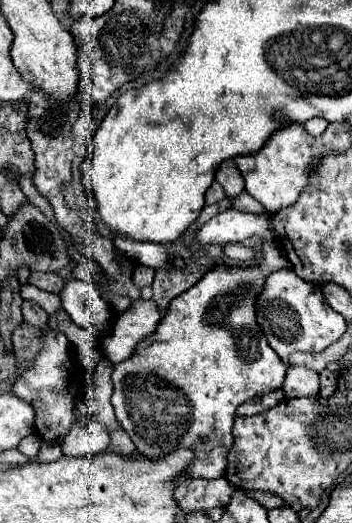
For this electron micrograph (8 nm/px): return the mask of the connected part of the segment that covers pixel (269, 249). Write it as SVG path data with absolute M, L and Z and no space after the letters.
M263 239L263 259L253 267L213 267L203 275L199 283L181 293L169 303L165 317L159 321L157 331L141 341L135 353L113 367L113 395L111 403L115 407L115 417L127 435L133 439L137 453L145 457L167 455L175 449L189 447L197 453L189 473L203 479L219 479L227 469L227 453L233 445L233 419L235 409L245 401L263 397L275 389L283 387L287 365L279 361L279 355L269 347L261 327L257 325L257 297L265 287L269 273L287 269L289 261L273 239Z

